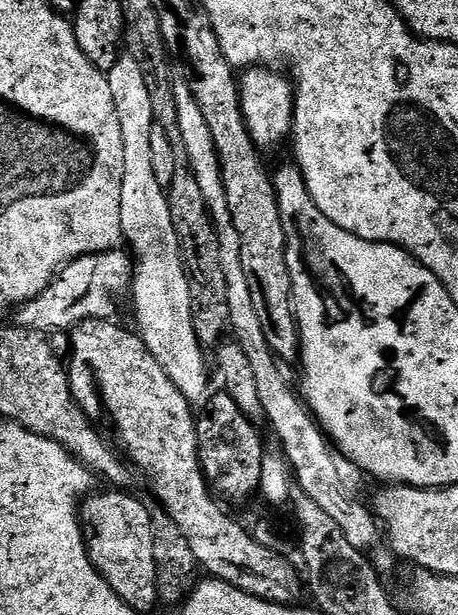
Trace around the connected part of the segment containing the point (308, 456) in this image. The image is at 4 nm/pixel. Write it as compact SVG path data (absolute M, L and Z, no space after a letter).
M185 78L175 79L174 94L176 96L176 115L178 117L178 129L182 139L181 151L186 153L186 160L190 164L192 174L196 182L200 182L200 190L204 190L206 205L210 216L214 219L214 228L218 232L220 242L220 262L224 266L224 282L228 282L228 314L230 315L229 331L234 332L233 339L244 350L248 363L252 365L252 374L256 378L256 386L260 393L260 404L264 406L266 414L265 423L270 424L272 431L278 435L282 443L281 455L285 457L293 479L297 487L340 530L344 530L344 538L352 542L362 552L369 553L370 548L380 544L380 525L371 509L361 504L359 497L349 492L340 482L339 471L334 462L335 453L332 451L331 441L322 431L317 420L314 419L309 408L306 407L303 397L299 395L292 385L286 381L282 373L283 365L274 355L272 346L268 346L268 338L264 338L264 329L260 326L260 318L256 318L256 306L252 306L252 290L248 287L248 277L244 275L244 262L242 261L242 243L240 234L236 234L236 226L232 222L232 214L228 210L228 198L224 194L224 182L220 162L216 154L216 144L212 142L212 132L208 130L208 124L204 122L204 114L192 98L190 83Z

